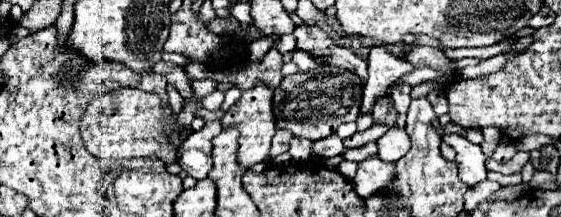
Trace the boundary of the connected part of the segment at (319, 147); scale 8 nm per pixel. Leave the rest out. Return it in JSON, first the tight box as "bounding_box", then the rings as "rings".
{"bounding_box":[312,135,346,157],"rings":[[[338,135],[320,139],[312,147],[312,155],[320,155],[320,157],[336,157],[336,155],[342,155],[344,151],[346,151],[346,147]]]}

